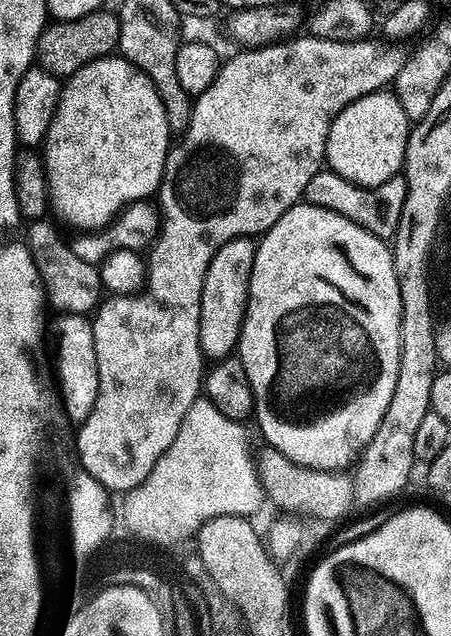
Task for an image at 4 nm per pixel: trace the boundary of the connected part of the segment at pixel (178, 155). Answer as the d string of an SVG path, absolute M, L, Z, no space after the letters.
M300 34L295 38L285 38L275 44L267 44L265 48L250 48L247 50L240 50L237 56L232 56L221 63L218 74L214 78L214 82L210 82L210 86L206 86L206 90L202 90L199 96L195 97L192 106L192 117L188 120L188 126L183 134L179 137L180 145L173 147L169 151L166 162L164 163L164 177L160 180L158 189L158 207L162 213L162 229L159 239L152 245L150 249L150 263L148 266L148 283L146 285L146 294L137 294L135 296L112 296L105 299L103 303L97 307L94 315L91 317L92 333L94 334L94 346L96 351L96 361L98 362L98 398L94 402L94 410L90 410L90 418L86 418L79 425L80 433L77 431L74 436L74 447L76 452L83 454L84 463L91 468L96 476L103 477L104 481L111 484L112 487L128 487L128 485L136 484L144 476L145 472L154 470L154 466L158 462L158 458L162 458L162 454L166 454L166 450L170 446L170 442L174 442L174 438L178 438L178 430L182 426L182 418L186 418L186 410L190 410L190 406L194 406L194 402L201 395L202 385L206 380L206 357L204 351L200 349L200 299L202 298L202 282L206 278L206 270L210 266L210 262L214 258L214 254L218 254L218 250L222 250L222 246L226 246L226 242L230 242L234 238L242 238L243 236L251 236L259 238L264 233L270 230L270 226L274 226L274 222L278 222L278 218L282 218L282 214L286 214L286 210L290 210L294 205L301 203L304 200L304 191L306 185L310 183L310 178L314 178L314 174L318 174L325 167L326 164L326 138L330 134L332 120L346 107L350 106L350 102L354 102L358 98L362 98L371 92L379 92L387 89L398 78L398 70L402 70L402 66L406 66L406 58L408 57L409 49L400 42L383 42L379 44L376 38L369 38L366 40L355 40L354 42L342 42L341 40L327 40L326 38L318 38L311 34Z

